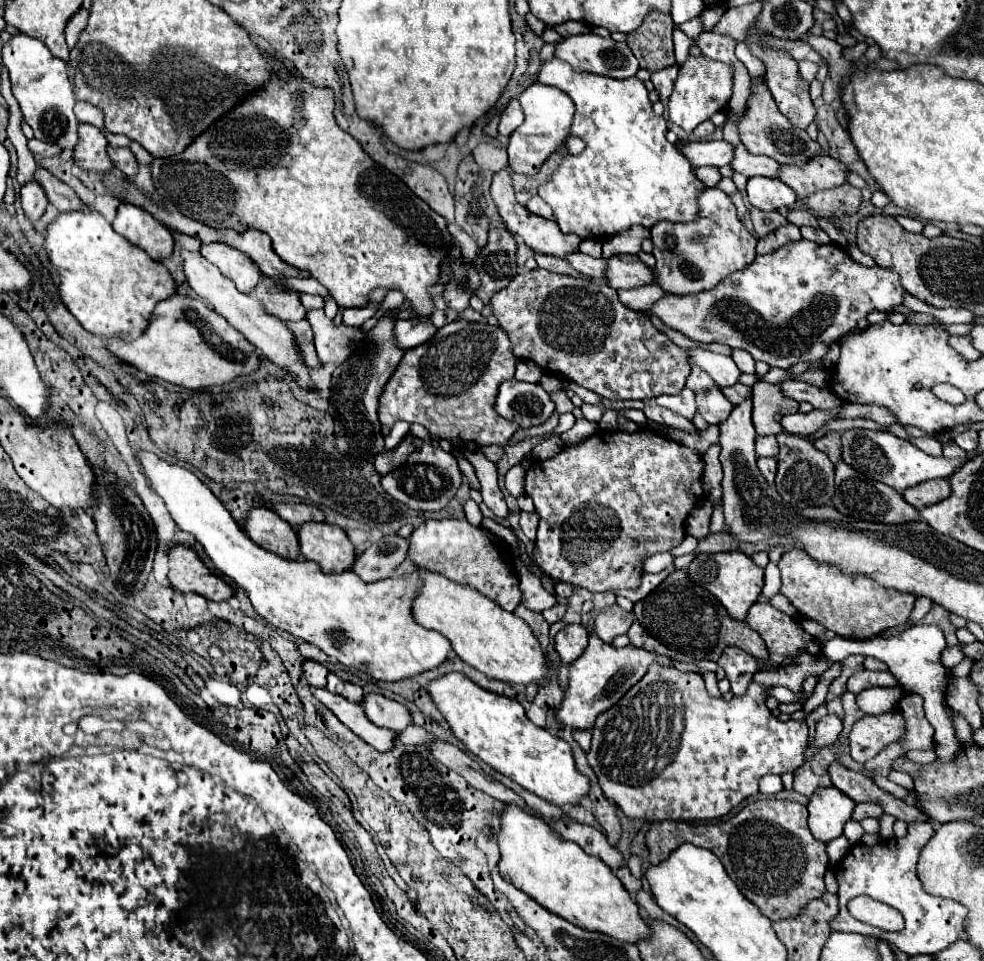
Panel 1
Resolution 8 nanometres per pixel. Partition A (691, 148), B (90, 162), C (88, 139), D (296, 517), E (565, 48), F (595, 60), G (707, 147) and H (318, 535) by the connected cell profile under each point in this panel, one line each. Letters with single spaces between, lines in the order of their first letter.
A G
B C
D
E F
H

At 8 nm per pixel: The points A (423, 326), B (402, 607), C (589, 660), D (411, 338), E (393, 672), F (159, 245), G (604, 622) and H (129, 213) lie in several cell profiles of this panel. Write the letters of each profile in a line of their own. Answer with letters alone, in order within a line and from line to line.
A D
B E
C
F H
G

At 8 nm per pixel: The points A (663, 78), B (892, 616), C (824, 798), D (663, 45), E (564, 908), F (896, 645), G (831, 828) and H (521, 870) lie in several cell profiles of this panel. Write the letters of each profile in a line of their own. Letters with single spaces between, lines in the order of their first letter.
A
B
C G
D
E H
F

